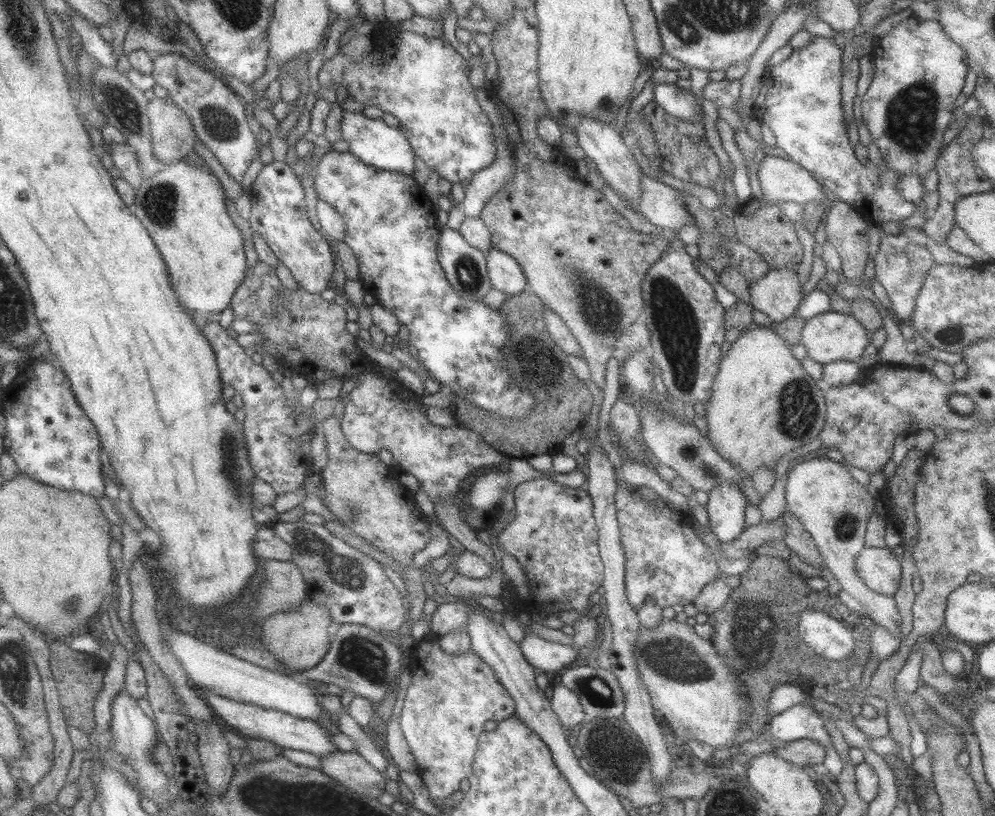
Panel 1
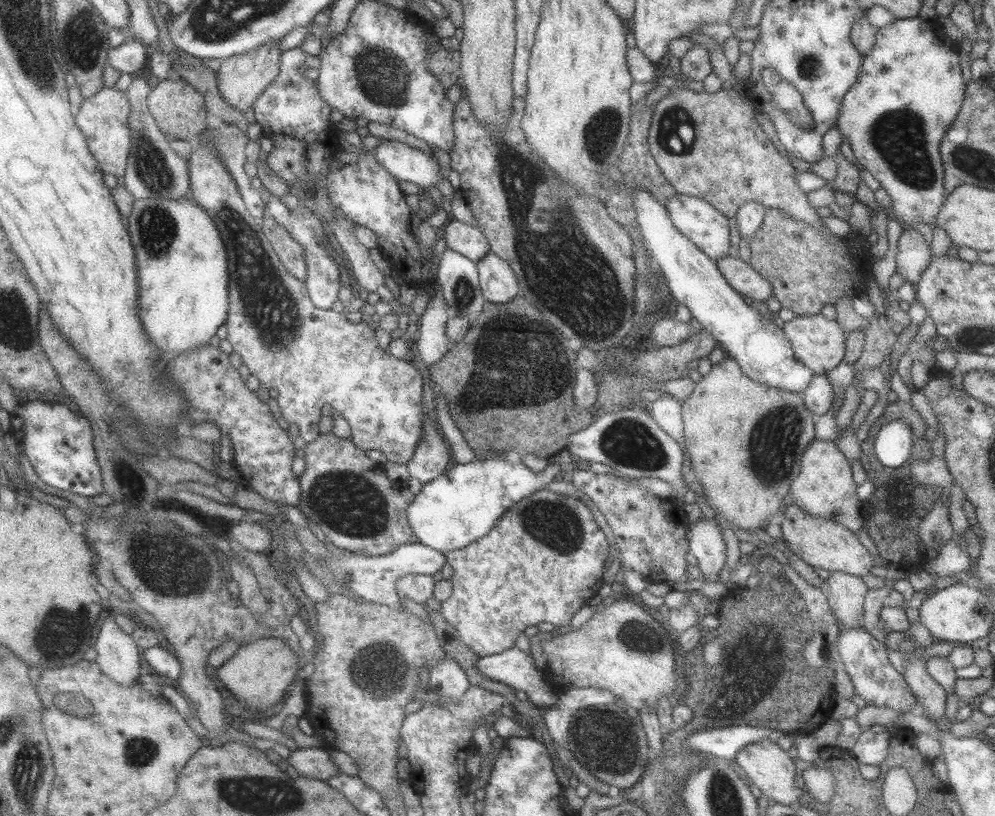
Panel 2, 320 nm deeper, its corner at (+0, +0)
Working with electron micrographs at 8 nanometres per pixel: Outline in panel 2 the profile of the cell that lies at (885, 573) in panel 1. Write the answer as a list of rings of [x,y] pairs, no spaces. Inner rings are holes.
[[[795,504],[782,507],[779,529],[786,548],[805,564],[833,573],[851,574],[861,578],[869,574],[873,558],[858,542],[858,537],[831,519],[822,519],[806,513]]]

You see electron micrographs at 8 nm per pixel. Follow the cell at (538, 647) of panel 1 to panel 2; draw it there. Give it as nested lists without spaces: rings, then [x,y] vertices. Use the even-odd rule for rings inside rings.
[[[514,646],[499,654],[479,657],[474,665],[487,679],[525,693],[535,705],[549,707],[556,703],[556,694],[551,692],[543,672],[536,670],[531,657]]]

